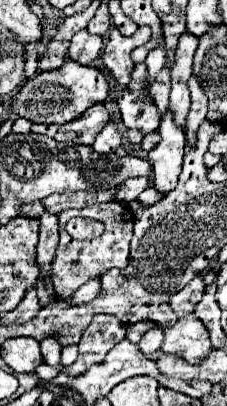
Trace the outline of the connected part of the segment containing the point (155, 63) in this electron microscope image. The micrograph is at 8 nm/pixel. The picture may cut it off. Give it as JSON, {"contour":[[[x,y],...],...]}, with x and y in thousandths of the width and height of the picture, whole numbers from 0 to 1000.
{"contour":[[[709,103],[709,113],[700,118],[683,118],[656,138],[648,138],[648,148],[639,148],[639,158],[648,158],[648,172],[656,172],[656,207],[683,197],[683,187],[692,187],[692,177],[727,163],[727,118],[718,118],[718,103]]]}

